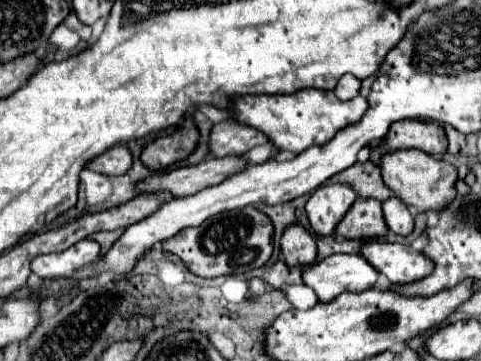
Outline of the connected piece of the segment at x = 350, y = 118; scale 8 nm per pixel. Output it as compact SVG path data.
M300 89L290 95L262 95L262 97L236 97L234 119L252 125L266 133L278 151L302 153L312 145L328 143L340 129L354 125L368 109L368 101L358 95L350 101L338 101L334 91L328 89Z

